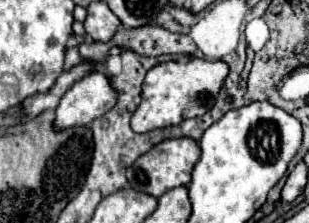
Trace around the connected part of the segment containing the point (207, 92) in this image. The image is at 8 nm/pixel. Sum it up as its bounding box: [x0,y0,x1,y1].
[130,58,228,134]

